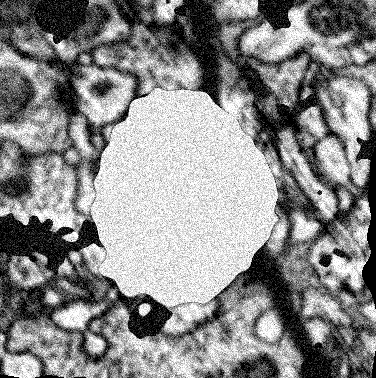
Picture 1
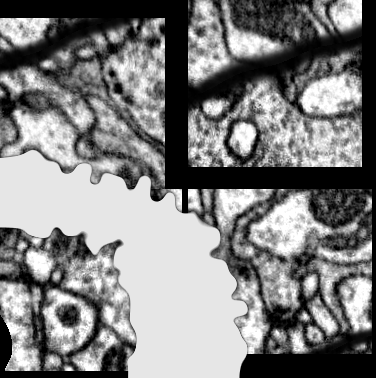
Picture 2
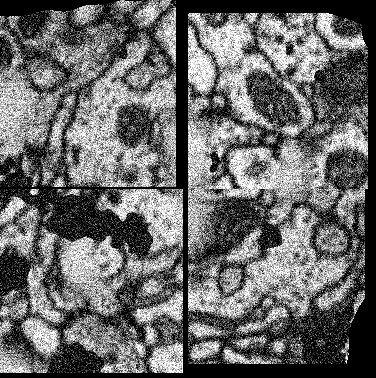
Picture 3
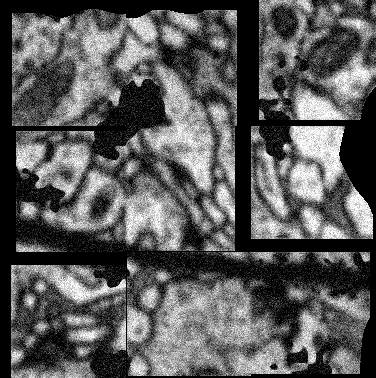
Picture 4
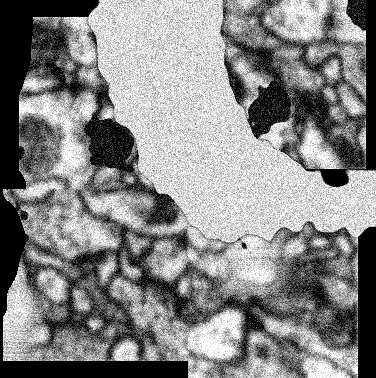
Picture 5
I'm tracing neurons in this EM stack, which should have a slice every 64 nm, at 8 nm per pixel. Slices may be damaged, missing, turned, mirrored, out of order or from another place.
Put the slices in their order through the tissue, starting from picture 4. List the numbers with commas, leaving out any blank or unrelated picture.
4, 3, 1, 2, 5

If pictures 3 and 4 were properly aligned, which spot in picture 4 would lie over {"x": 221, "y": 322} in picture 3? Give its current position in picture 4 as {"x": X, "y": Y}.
{"x": 87, "y": 312}

